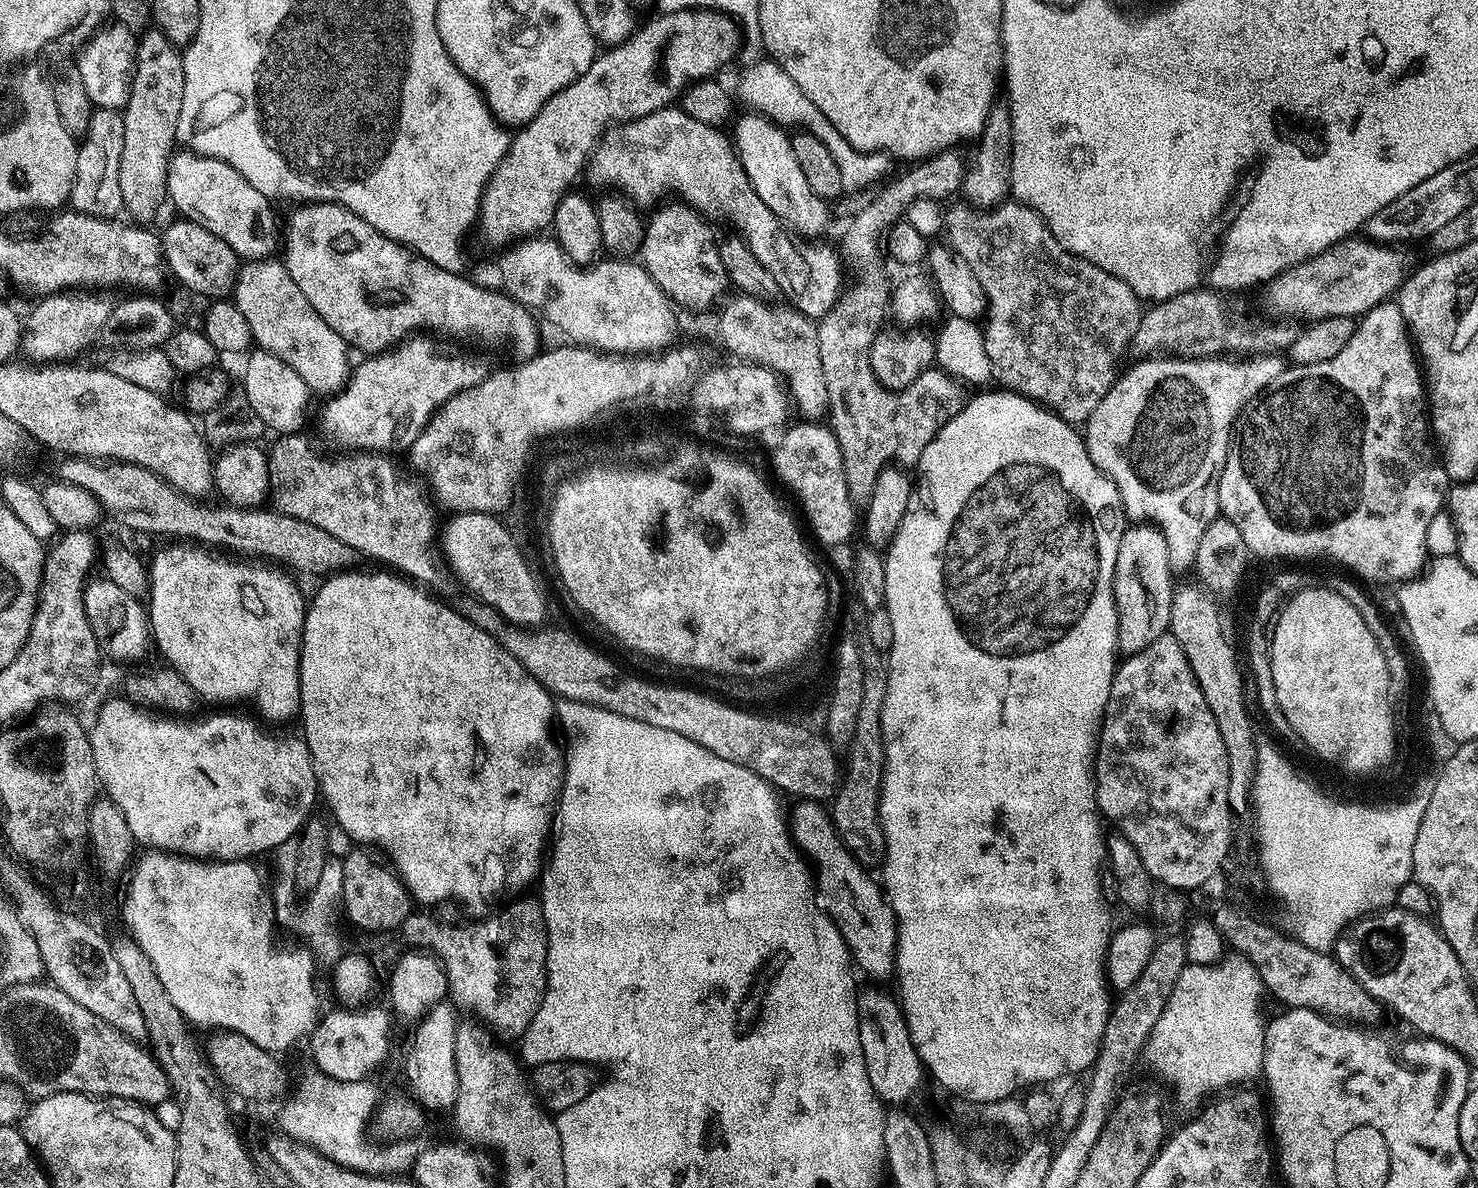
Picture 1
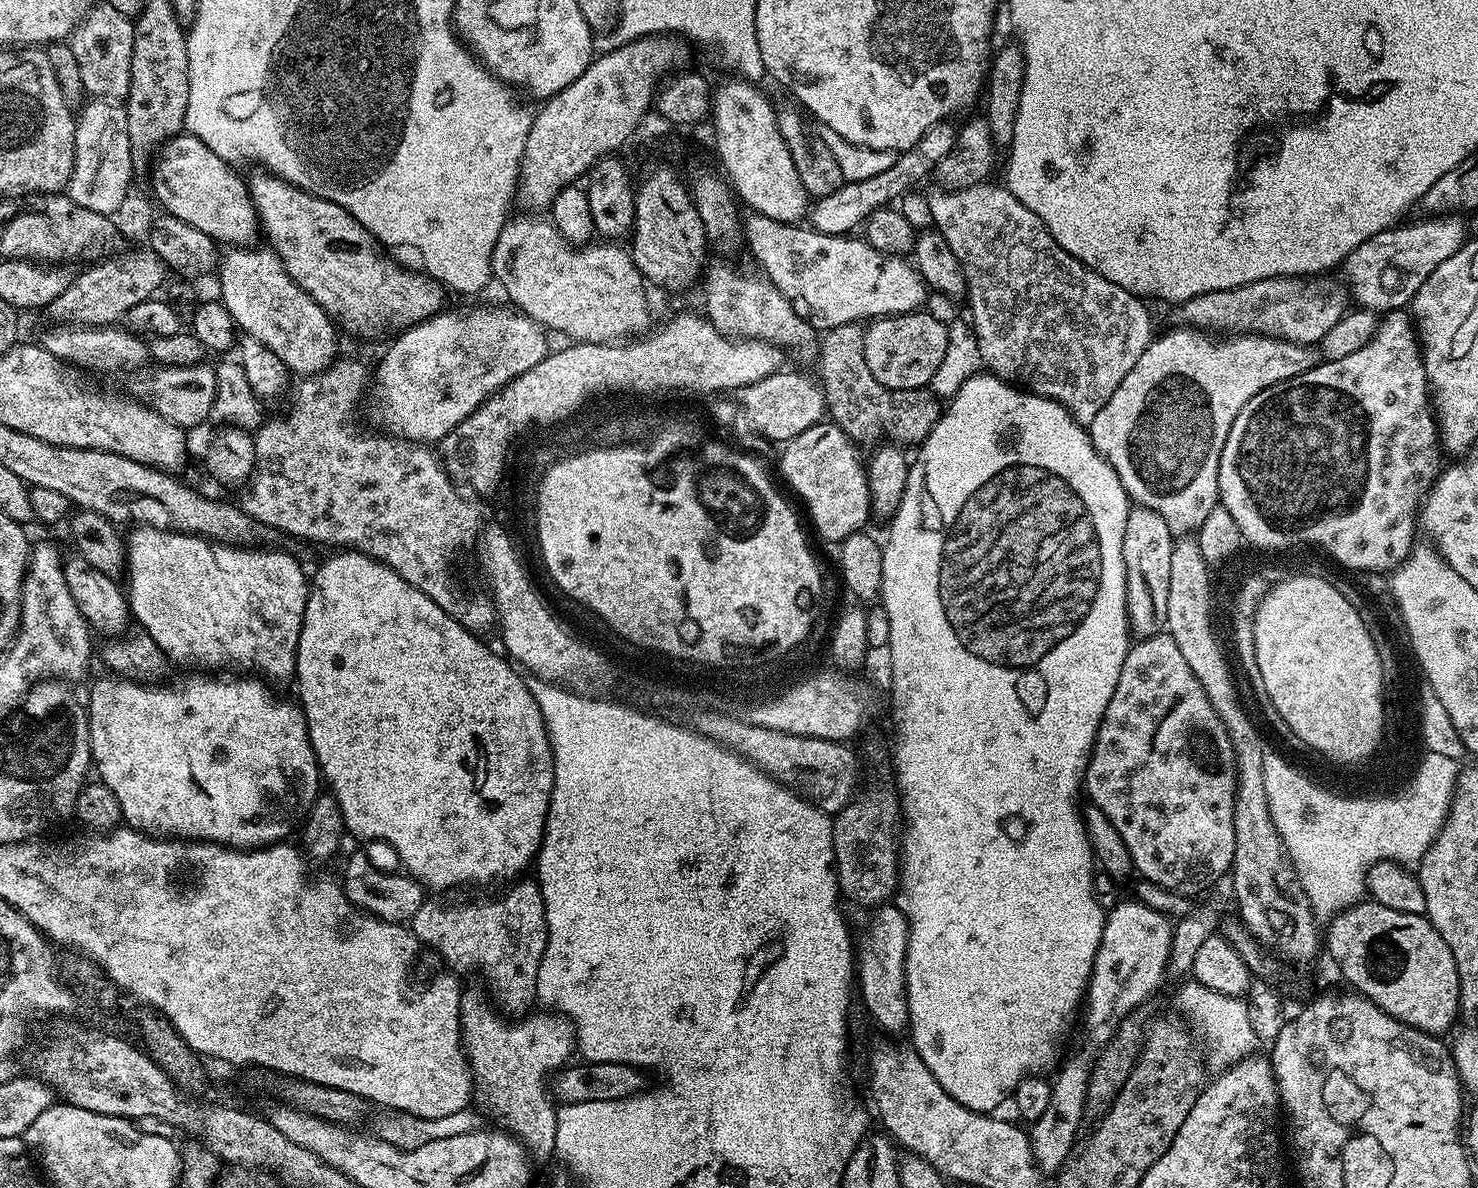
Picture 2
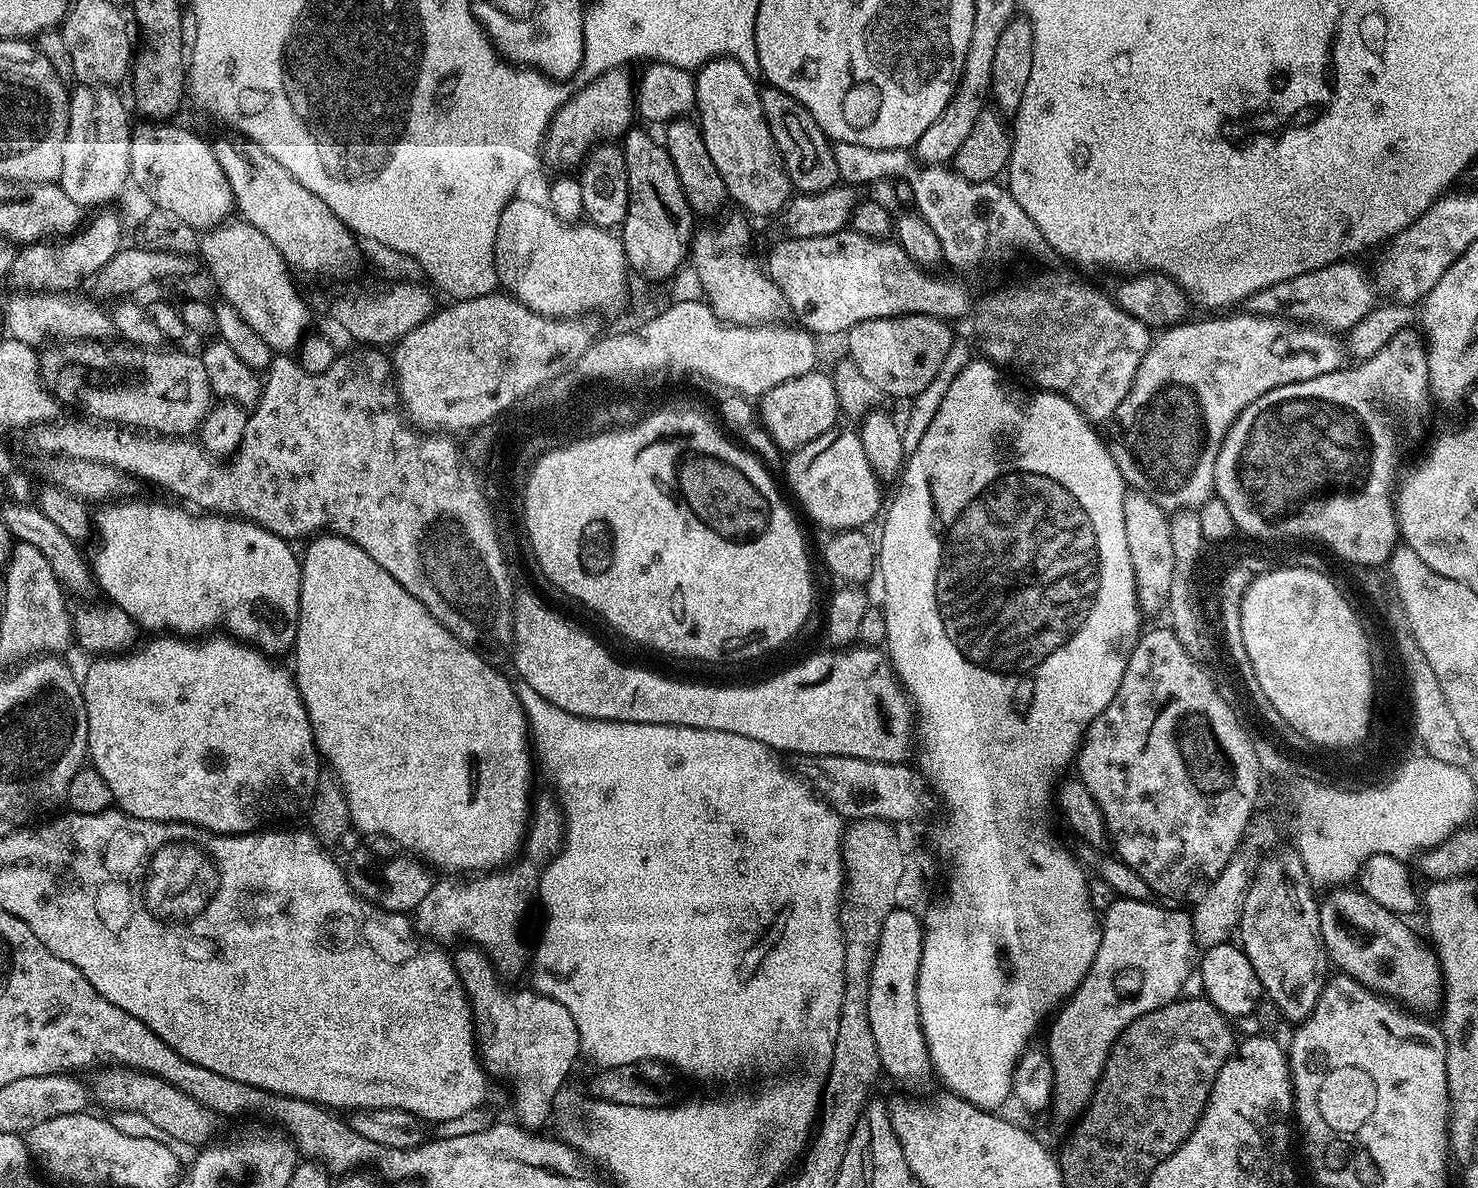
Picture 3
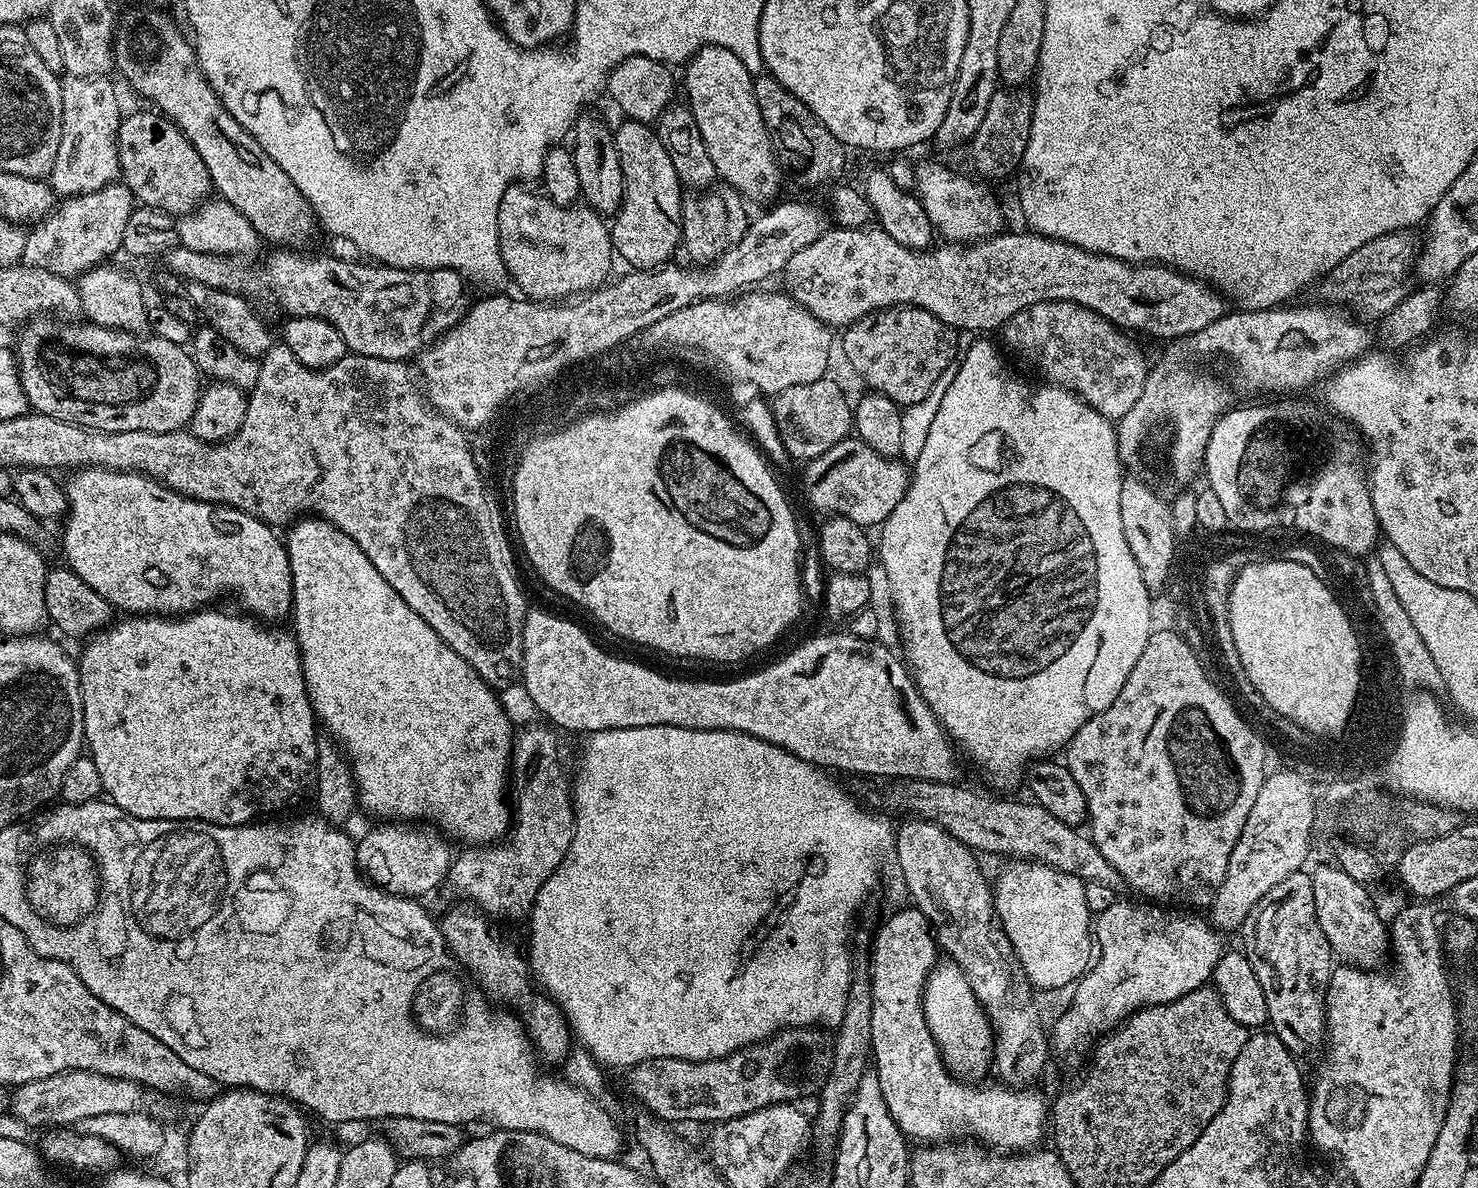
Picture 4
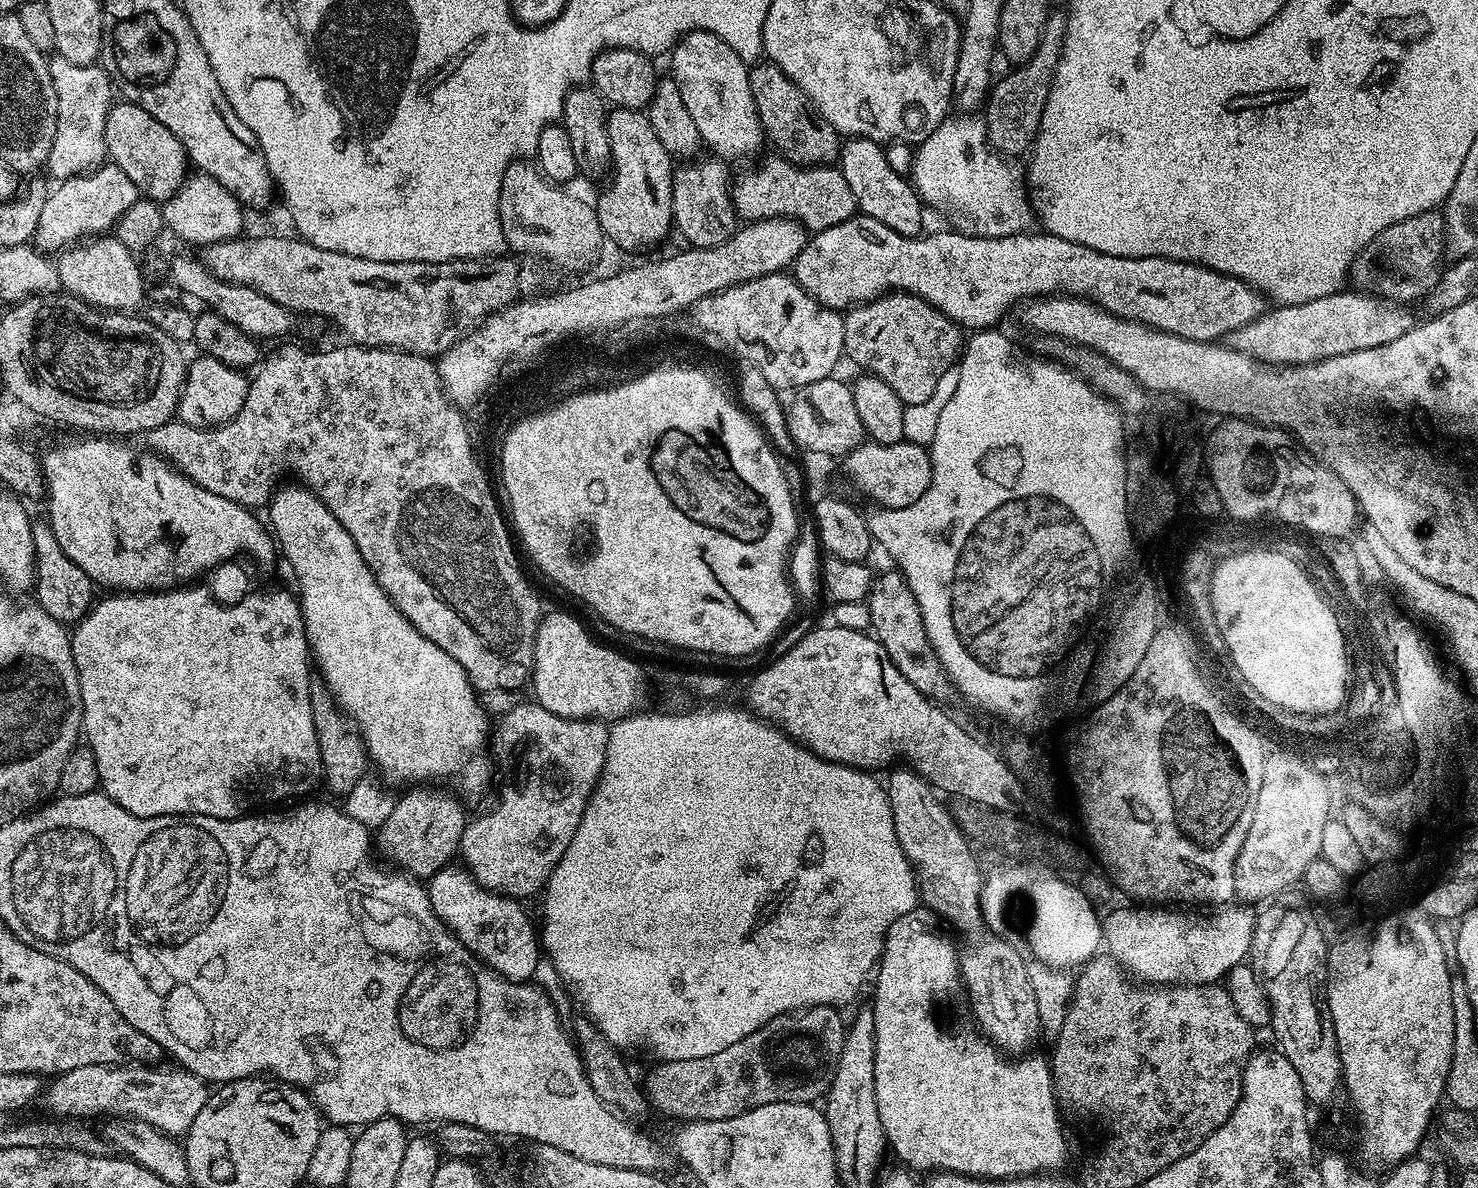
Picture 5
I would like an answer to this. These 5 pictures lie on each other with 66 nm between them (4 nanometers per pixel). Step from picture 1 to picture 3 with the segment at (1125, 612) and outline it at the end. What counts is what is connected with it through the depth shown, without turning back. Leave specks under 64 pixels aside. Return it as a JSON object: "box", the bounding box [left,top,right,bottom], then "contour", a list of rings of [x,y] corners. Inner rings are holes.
{"box":[1122,490,1174,617],"contour":[[[1135,490],[1124,493],[1122,514],[1126,522],[1126,546],[1130,550],[1130,566],[1136,575],[1136,597],[1141,613],[1145,617],[1163,613],[1170,598],[1170,578],[1174,578],[1174,550],[1170,547],[1169,513],[1158,502],[1146,498],[1146,494]]]}

